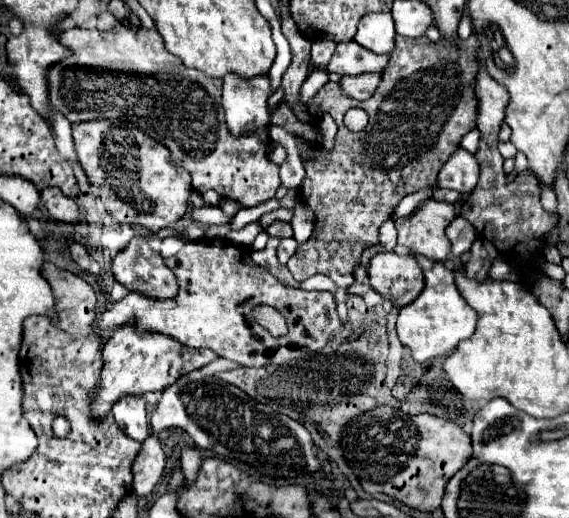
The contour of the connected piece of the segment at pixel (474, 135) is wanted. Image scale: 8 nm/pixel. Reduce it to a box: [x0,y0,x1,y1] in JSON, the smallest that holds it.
[460,129,480,153]

